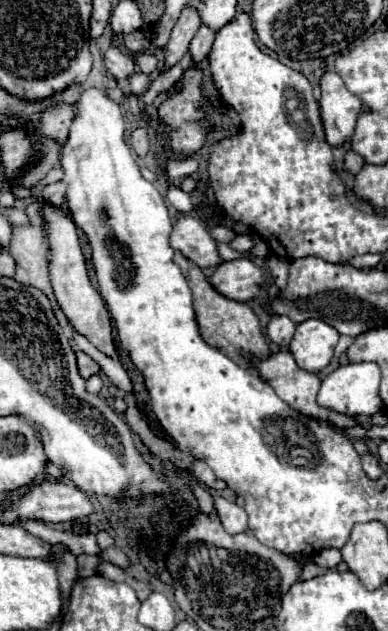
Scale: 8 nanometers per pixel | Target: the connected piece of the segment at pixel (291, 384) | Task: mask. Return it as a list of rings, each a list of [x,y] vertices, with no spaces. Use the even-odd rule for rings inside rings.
[[[280,351],[280,353],[274,353],[270,355],[266,361],[254,361],[254,369],[260,373],[260,377],[264,377],[272,387],[274,391],[280,395],[280,399],[284,399],[292,409],[312,417],[312,419],[320,419],[320,421],[332,421],[336,427],[352,427],[354,425],[354,417],[348,417],[348,415],[340,415],[332,409],[326,409],[326,407],[320,407],[316,403],[316,395],[318,395],[318,389],[320,389],[320,377],[318,373],[310,373],[310,371],[304,371],[296,365],[294,357],[288,353],[288,351]]]

